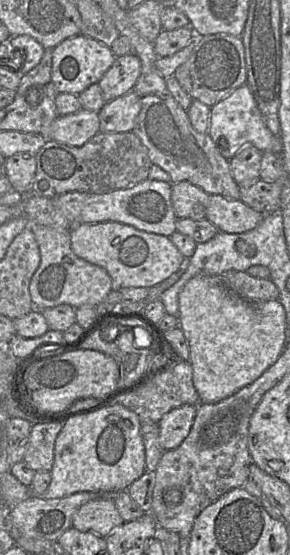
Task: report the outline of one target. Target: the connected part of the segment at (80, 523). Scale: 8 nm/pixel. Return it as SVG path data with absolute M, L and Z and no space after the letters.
M99 498L88 501L74 513L71 527L107 537L123 523L113 499Z

